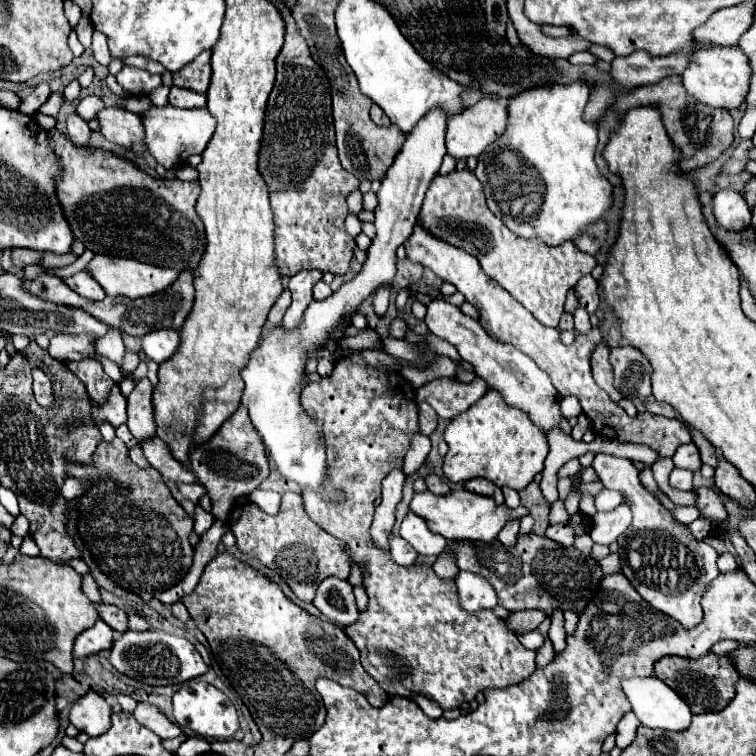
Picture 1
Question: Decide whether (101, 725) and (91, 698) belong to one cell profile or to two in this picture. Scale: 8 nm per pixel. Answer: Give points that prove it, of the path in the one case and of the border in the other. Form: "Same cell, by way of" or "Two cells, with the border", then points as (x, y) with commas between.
Same cell, by way of (91, 712)

